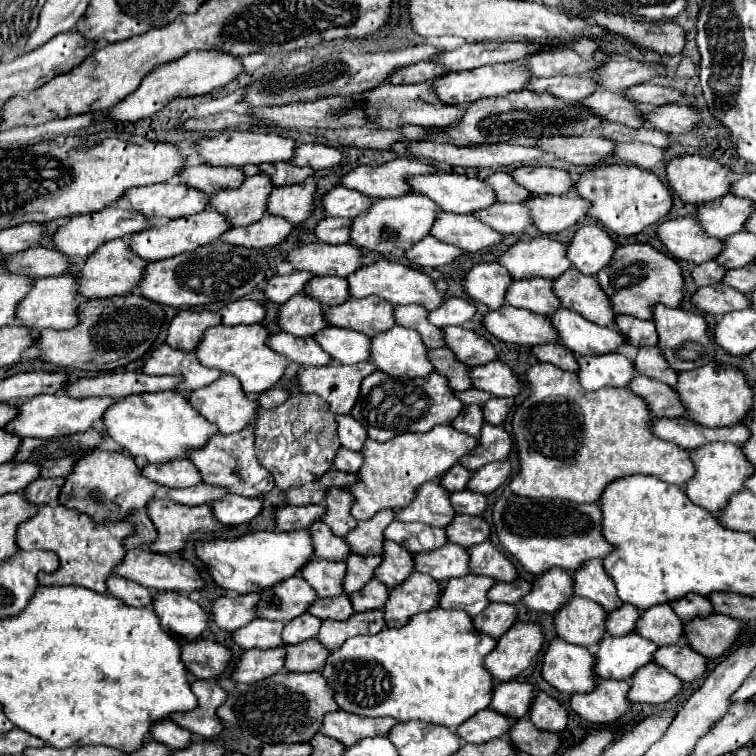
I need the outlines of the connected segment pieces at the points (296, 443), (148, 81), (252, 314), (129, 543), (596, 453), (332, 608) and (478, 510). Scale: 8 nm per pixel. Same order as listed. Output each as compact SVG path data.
M294 393L288 401L256 417L256 457L272 473L280 491L318 479L332 467L336 445L336 421L324 399L312 393Z
M190 51L168 65L156 67L148 77L144 77L140 87L134 93L130 93L118 107L112 109L112 117L116 121L130 121L130 123L140 121L142 117L148 117L160 111L166 103L170 103L176 97L206 95L212 89L226 87L228 83L238 79L242 73L244 73L244 63L242 63L242 57L238 55L232 55L226 51Z
M236 299L236 301L228 301L220 309L220 317L224 325L260 323L264 319L264 309L260 303L254 303L250 299Z
M142 509L142 511L134 511L134 513L128 517L128 521L132 523L132 527L134 527L136 533L124 539L124 547L126 547L126 549L134 549L134 547L138 547L138 545L144 545L144 543L156 539L156 529L154 529L154 525L152 525L152 521L148 519L148 515L146 515L144 509Z
M536 363L532 367L528 367L526 371L526 387L528 387L528 397L516 407L514 417L512 417L512 433L514 433L514 441L518 447L518 457L520 457L520 471L510 479L508 487L512 493L522 495L522 497L532 497L532 499L542 499L542 497L552 497L552 499L566 499L566 501L576 501L576 503L596 503L600 499L600 493L604 491L606 483L620 479L624 475L634 475L634 473L642 473L642 475L654 475L666 483L672 485L686 485L688 477L692 475L692 461L688 461L688 453L682 451L678 445L668 443L658 439L656 435L650 433L650 411L646 407L646 403L634 395L630 389L616 389L616 387L602 387L598 391L584 391L580 389L580 383L576 381L574 373L556 369L554 365L548 363Z
M340 595L340 597L324 597L324 599L314 601L308 607L308 613L326 621L326 619L346 619L354 613L354 609L352 609L348 597Z
M458 491L450 493L450 503L456 513L460 515L482 515L486 509L486 495L480 493L470 493L470 491Z

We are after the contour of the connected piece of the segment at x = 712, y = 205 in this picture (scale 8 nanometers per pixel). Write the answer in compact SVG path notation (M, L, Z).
M730 193L726 197L708 201L704 205L700 203L696 205L696 211L694 211L698 225L704 229L704 233L718 239L744 231L744 221L748 219L750 213L752 213L750 201Z

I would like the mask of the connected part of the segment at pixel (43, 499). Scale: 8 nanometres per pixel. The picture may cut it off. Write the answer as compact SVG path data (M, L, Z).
M36 479L22 493L32 505L50 505L56 503L62 483L64 479Z

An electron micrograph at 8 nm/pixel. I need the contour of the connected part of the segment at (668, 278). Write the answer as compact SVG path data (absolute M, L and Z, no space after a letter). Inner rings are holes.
M630 243L616 247L614 259L596 275L600 289L612 303L618 315L632 315L638 319L650 319L652 305L678 307L682 299L682 273L678 261L652 249L650 245Z

